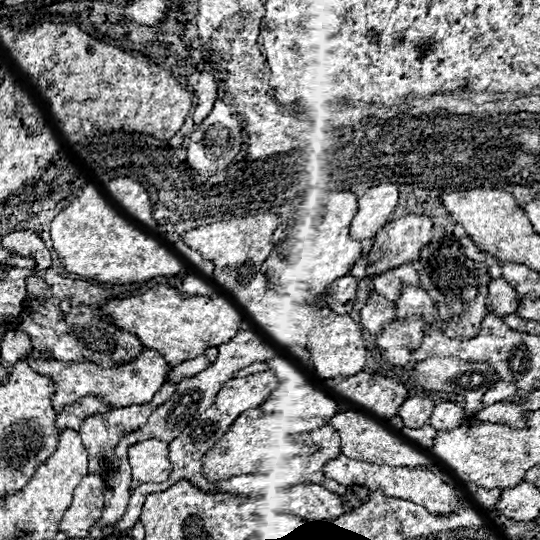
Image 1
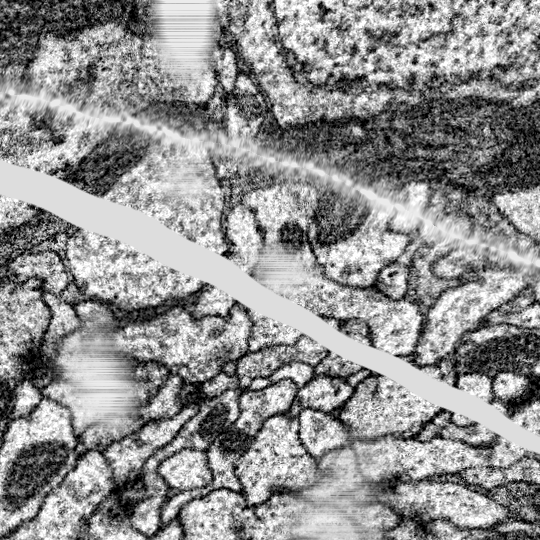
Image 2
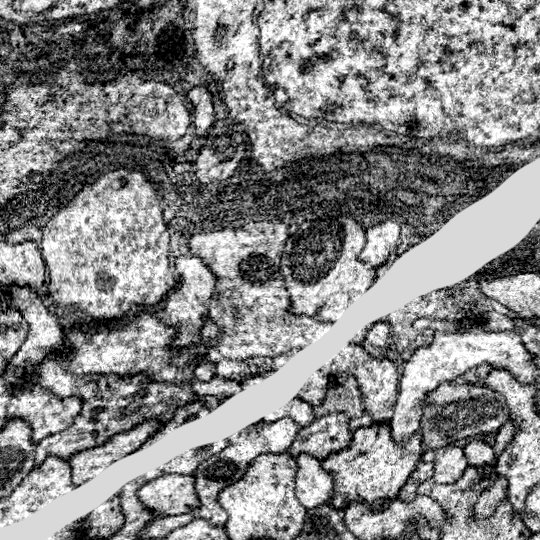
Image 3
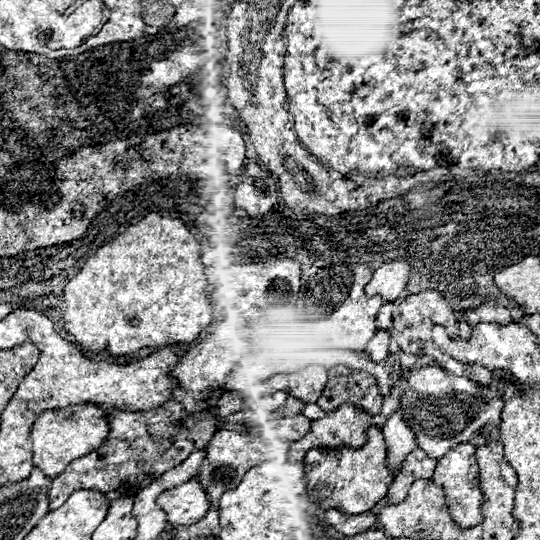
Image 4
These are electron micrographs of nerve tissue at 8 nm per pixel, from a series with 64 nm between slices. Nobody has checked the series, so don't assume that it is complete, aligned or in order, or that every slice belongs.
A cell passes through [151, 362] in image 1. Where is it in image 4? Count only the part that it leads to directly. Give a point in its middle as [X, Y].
[58, 437]

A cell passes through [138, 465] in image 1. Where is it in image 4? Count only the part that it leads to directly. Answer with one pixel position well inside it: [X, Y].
[188, 504]

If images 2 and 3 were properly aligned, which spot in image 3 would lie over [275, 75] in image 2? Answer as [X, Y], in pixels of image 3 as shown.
[258, 106]

